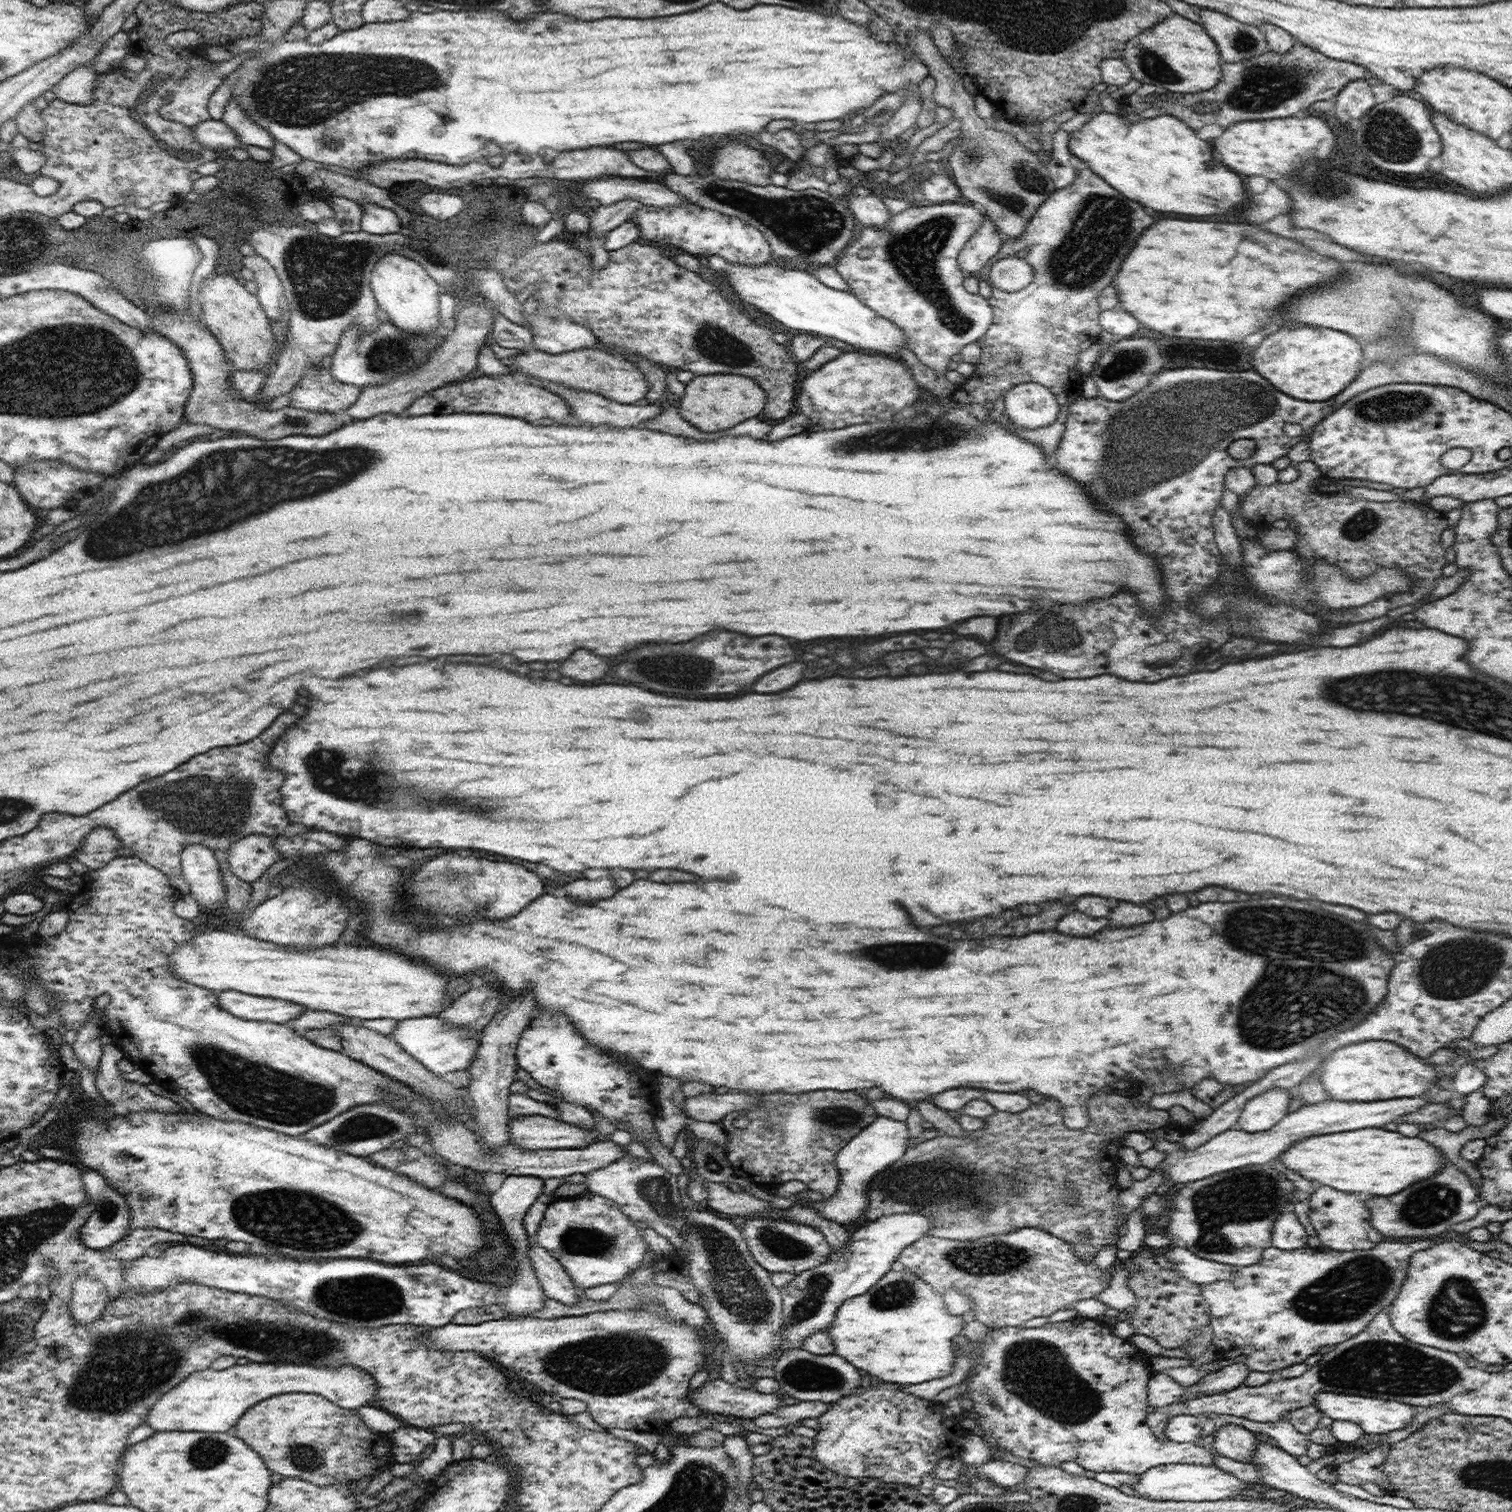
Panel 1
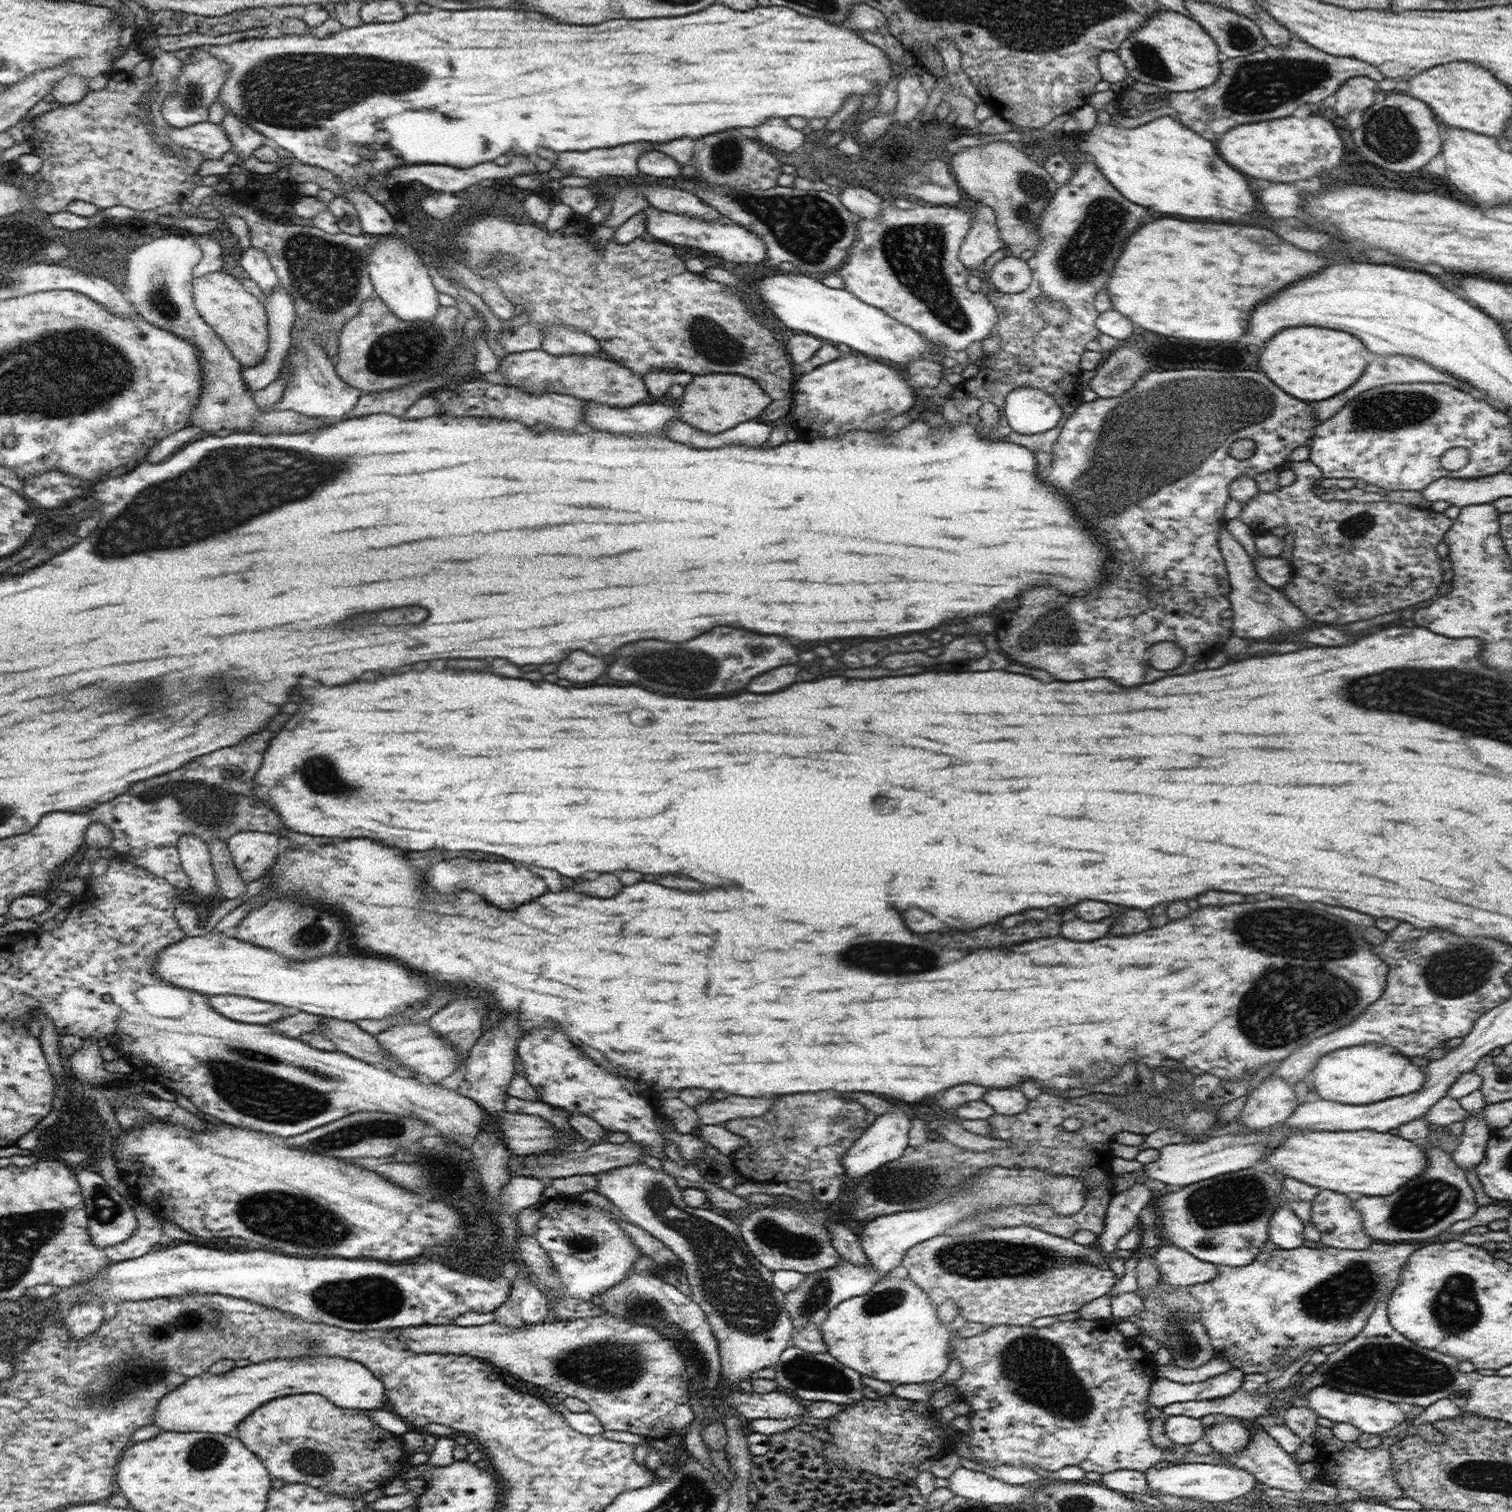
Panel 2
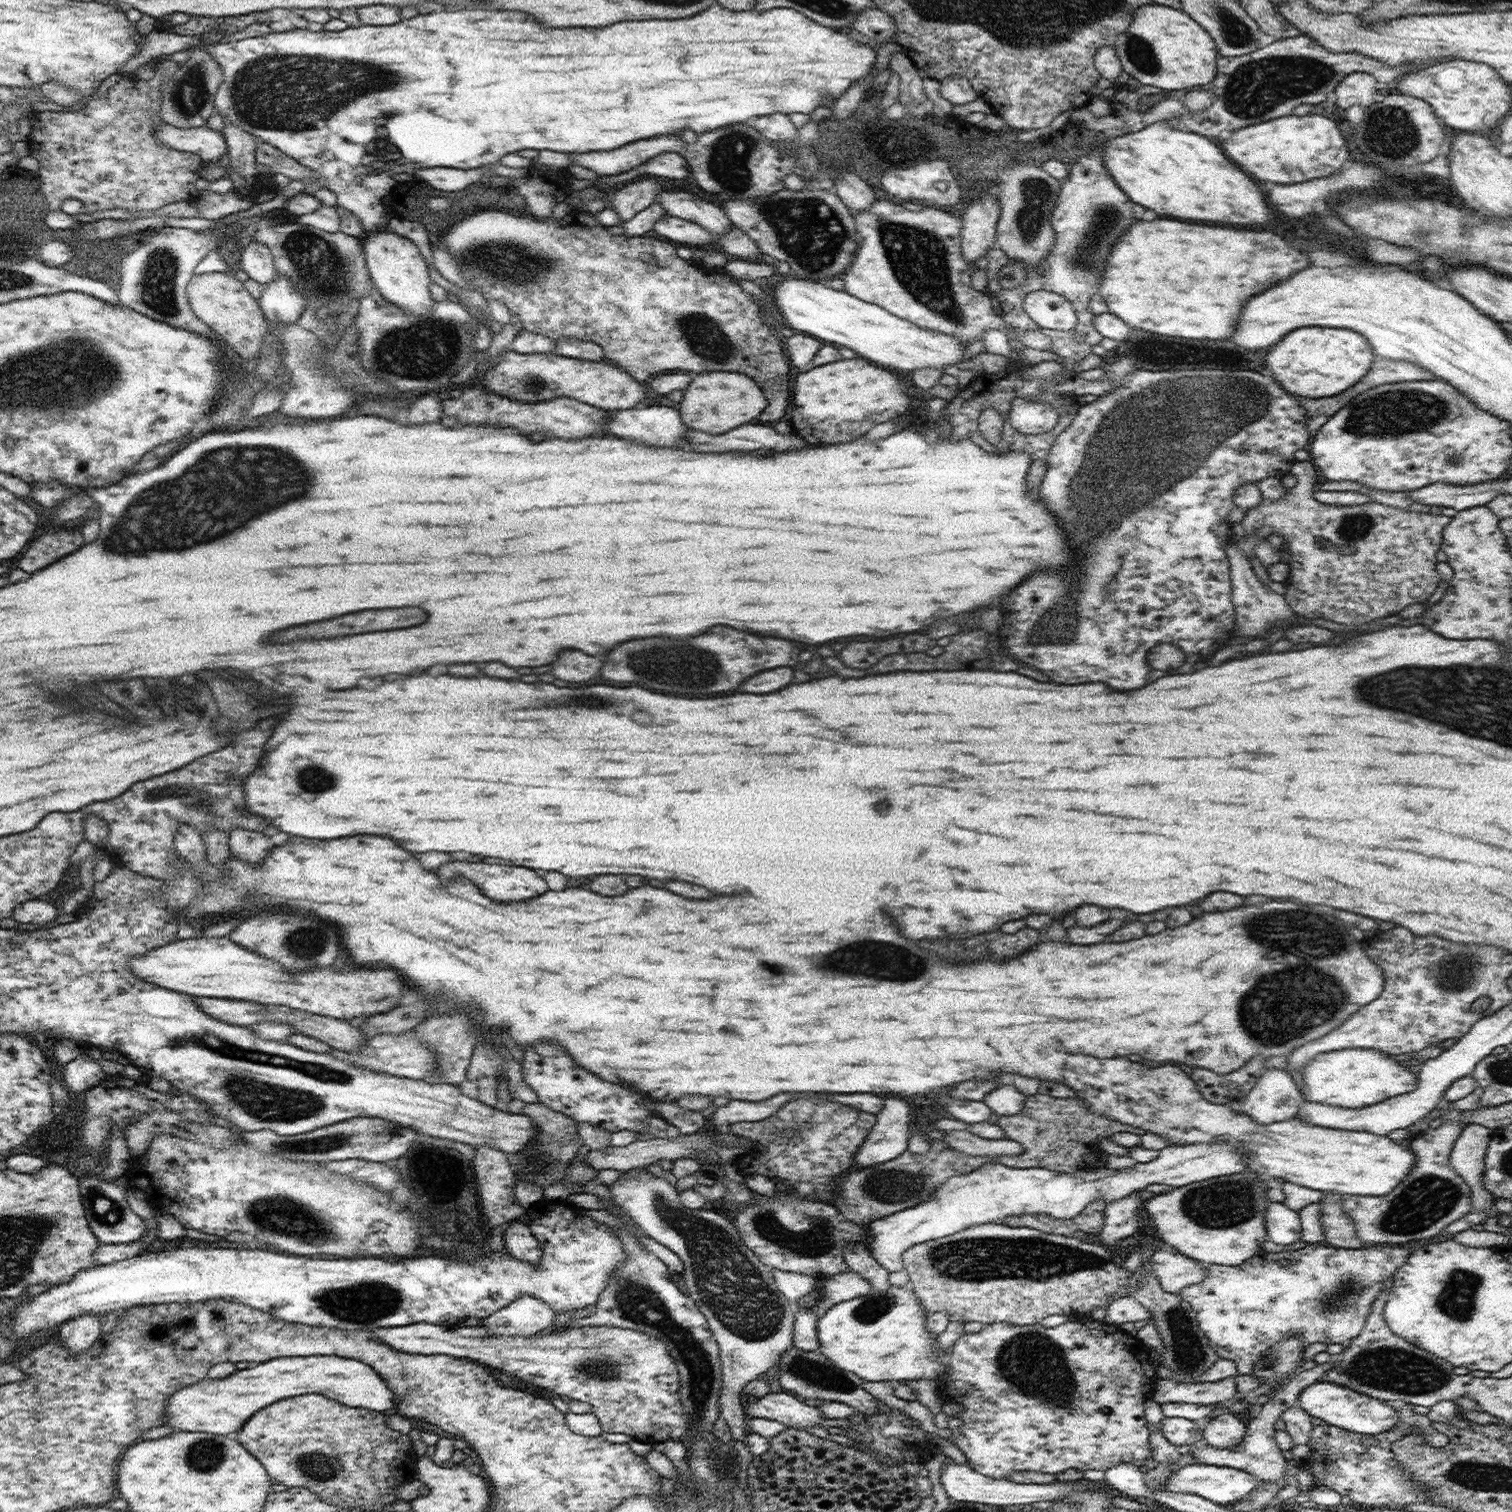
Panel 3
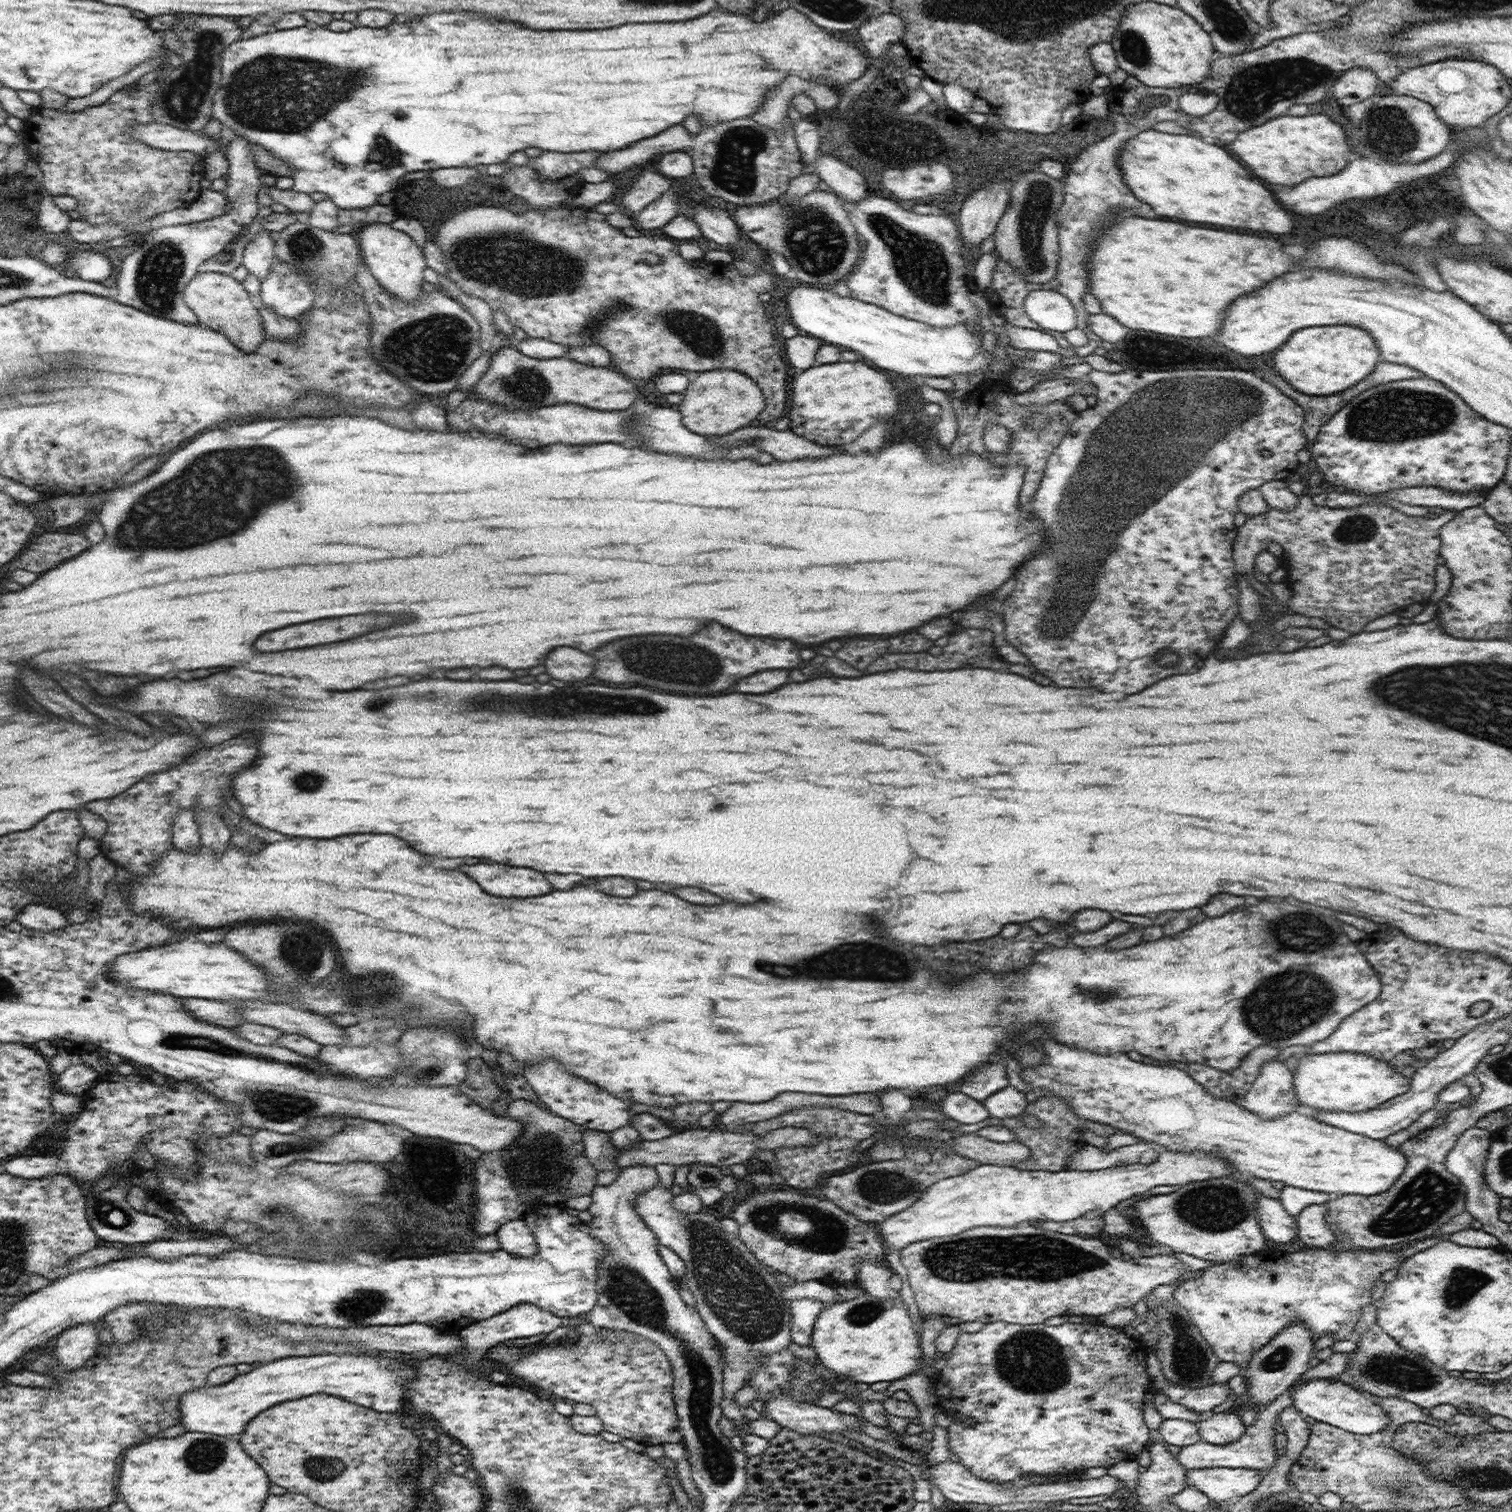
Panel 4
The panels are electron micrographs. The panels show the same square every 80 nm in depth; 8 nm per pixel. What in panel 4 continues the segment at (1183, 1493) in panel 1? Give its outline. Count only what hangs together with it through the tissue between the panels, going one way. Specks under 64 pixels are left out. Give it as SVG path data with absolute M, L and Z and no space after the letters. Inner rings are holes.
M1197 1468L1187 1470L1187 1487L1204 1492L1214 1505L1228 1507L1233 1501L1254 1492L1263 1478L1262 1472L1251 1468Z

